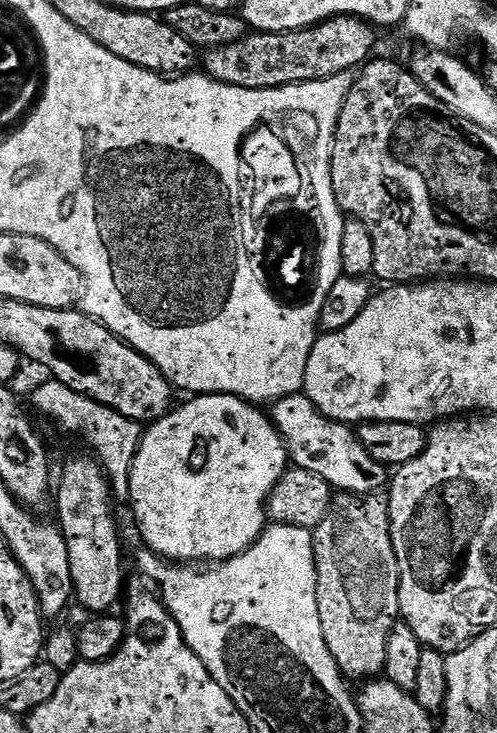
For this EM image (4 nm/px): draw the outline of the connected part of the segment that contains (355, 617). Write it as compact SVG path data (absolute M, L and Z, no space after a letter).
M345 495L341 499L344 501L341 504L339 501L312 532L316 555L318 618L322 618L322 634L334 662L340 668L340 675L349 681L368 682L383 673L390 630L400 620L398 554L394 554L387 503L383 499L376 499L380 498Z

